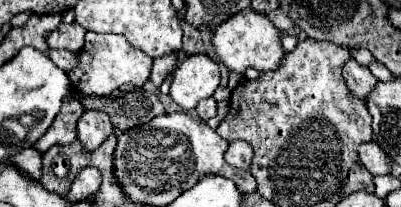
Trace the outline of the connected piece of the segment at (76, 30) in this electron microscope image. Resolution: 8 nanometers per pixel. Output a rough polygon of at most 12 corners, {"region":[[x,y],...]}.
{"region":[[59,24],[49,32],[51,50],[79,52],[85,30],[79,24]]}

